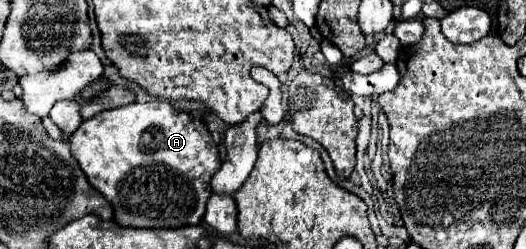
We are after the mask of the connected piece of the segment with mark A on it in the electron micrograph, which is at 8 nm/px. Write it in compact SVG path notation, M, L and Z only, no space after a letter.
M165 100L147 104L135 102L99 112L97 116L81 122L69 138L69 146L91 186L113 204L115 220L121 226L133 228L181 228L199 224L207 196L211 194L209 180L221 164L219 150L211 144L205 124L185 112L177 112Z

